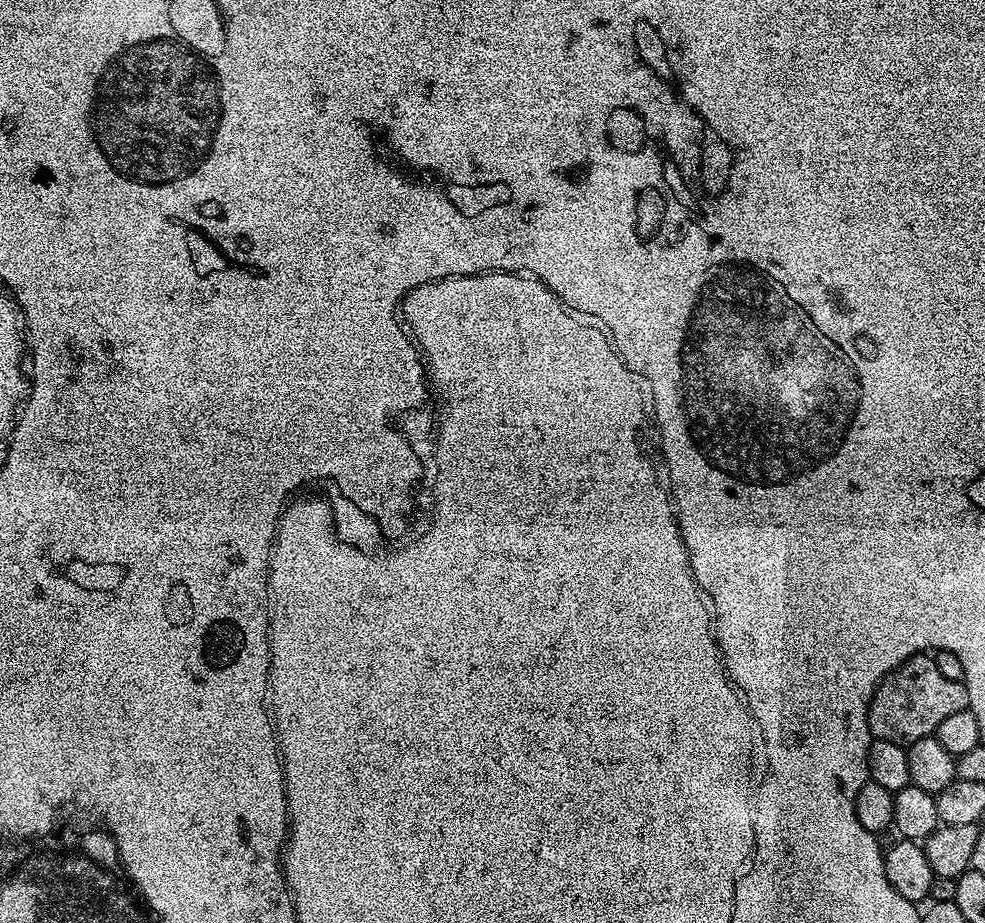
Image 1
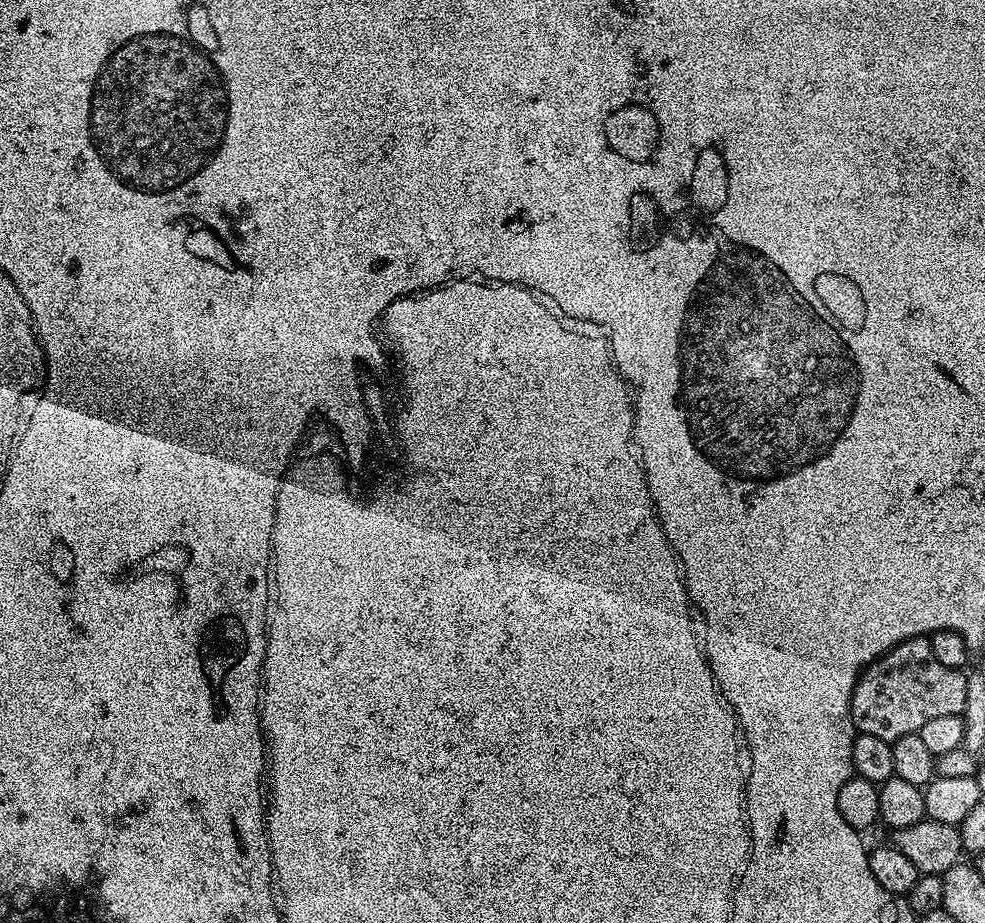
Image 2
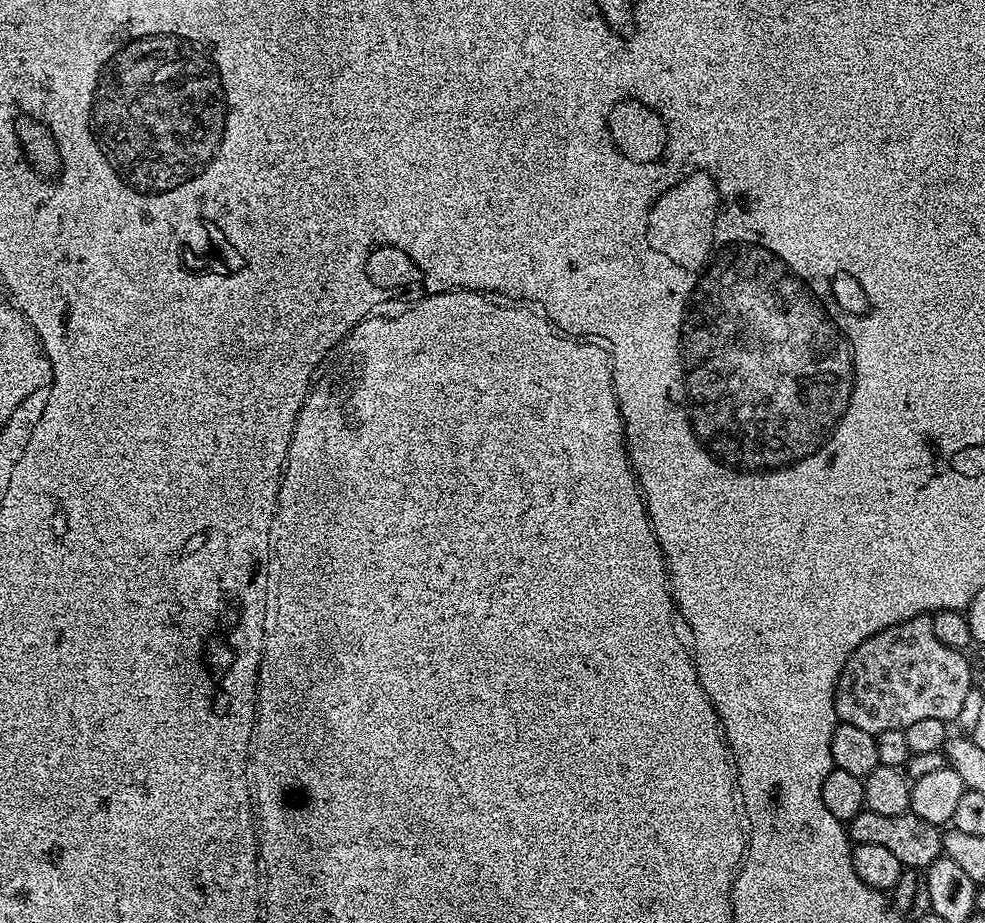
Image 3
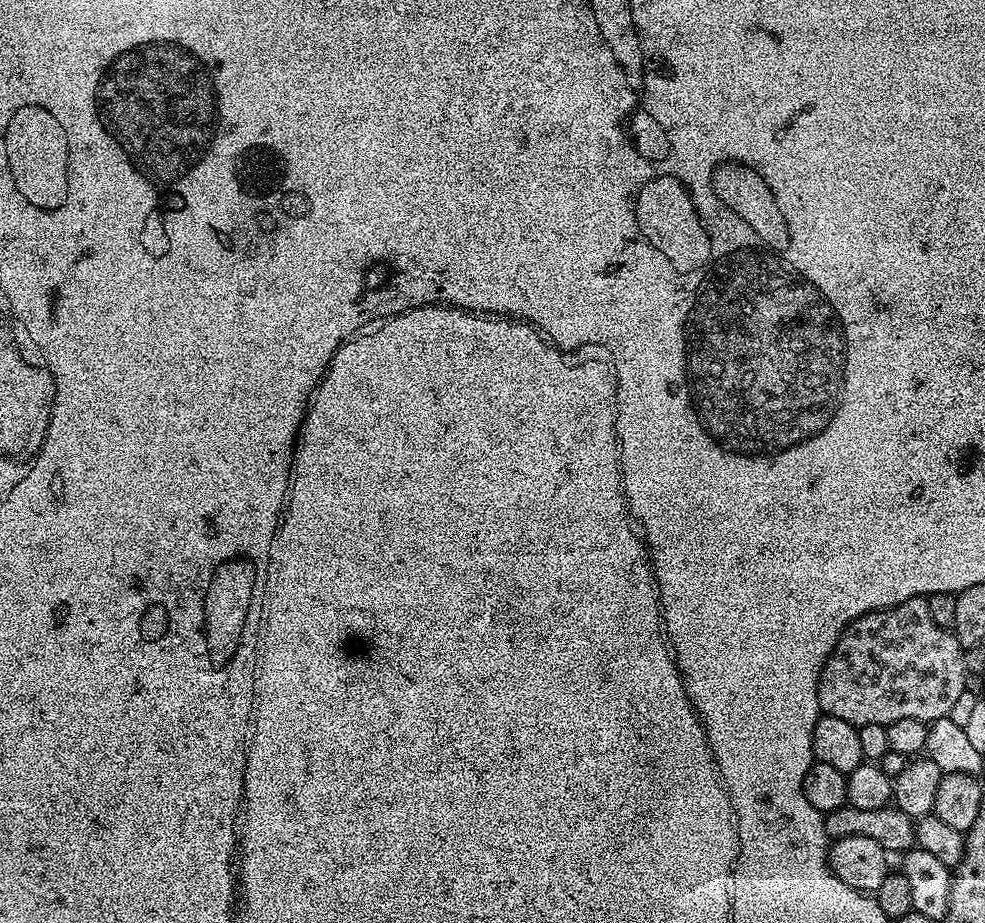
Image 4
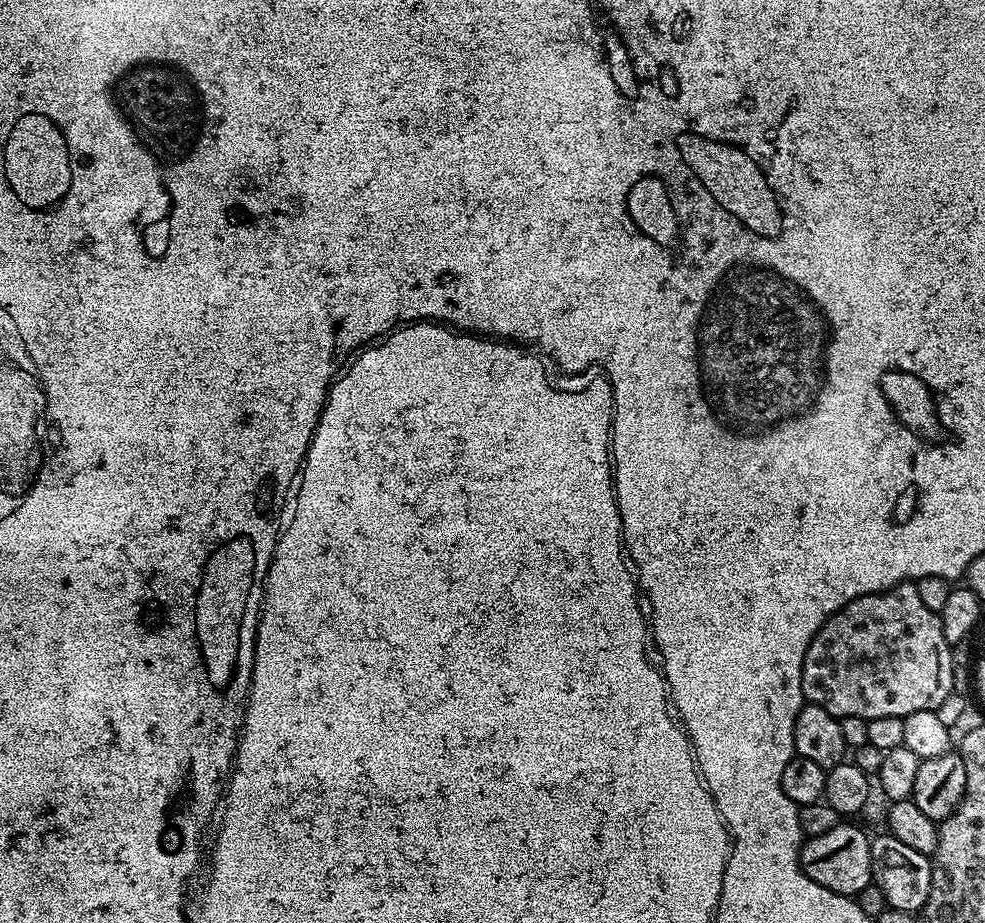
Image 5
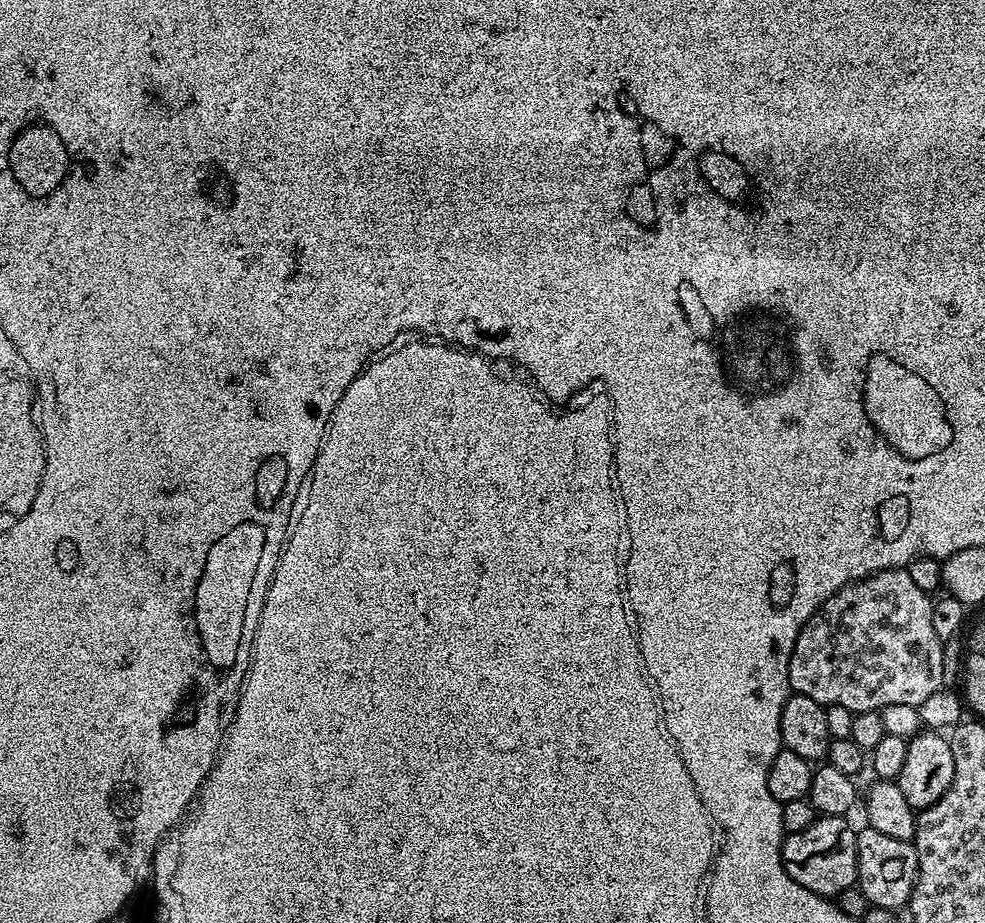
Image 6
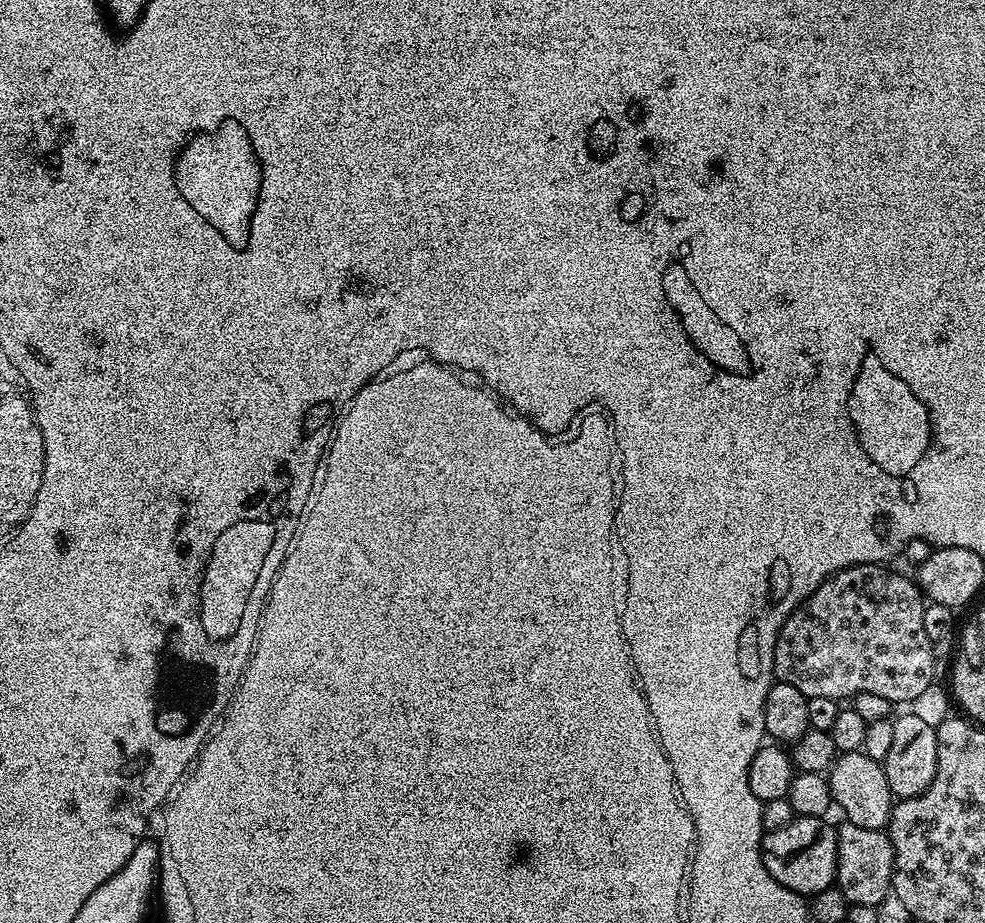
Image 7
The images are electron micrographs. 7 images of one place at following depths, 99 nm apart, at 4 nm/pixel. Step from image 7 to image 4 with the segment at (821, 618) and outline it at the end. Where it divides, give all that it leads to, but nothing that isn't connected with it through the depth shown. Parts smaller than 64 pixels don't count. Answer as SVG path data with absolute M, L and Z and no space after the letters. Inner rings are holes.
M915 596L893 608L868 612L860 616L842 633L836 649L828 656L820 671L818 702L821 713L842 718L854 725L898 722L898 718L918 718L931 722L950 716L954 702L966 688L964 682L965 649L961 648L952 630L934 622L925 597Z

